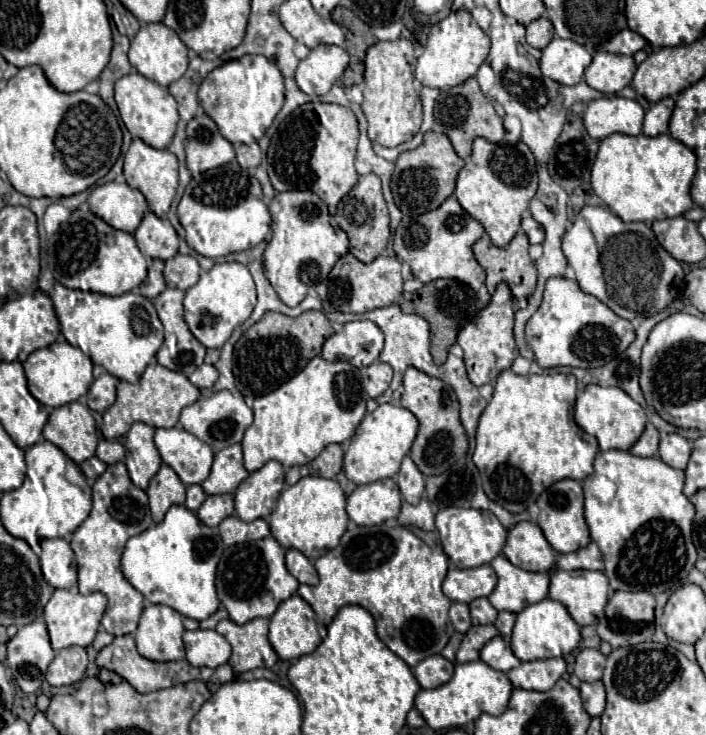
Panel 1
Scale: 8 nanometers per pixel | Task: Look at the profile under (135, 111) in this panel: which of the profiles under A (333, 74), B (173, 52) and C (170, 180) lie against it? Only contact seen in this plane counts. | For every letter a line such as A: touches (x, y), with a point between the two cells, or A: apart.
A: apart
B: touches (149, 78)
C: touches (148, 143)

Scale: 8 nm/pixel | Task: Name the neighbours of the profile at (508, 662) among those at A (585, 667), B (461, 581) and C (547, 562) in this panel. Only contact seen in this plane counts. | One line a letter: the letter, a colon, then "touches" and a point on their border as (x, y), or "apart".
A: apart
B: apart
C: apart

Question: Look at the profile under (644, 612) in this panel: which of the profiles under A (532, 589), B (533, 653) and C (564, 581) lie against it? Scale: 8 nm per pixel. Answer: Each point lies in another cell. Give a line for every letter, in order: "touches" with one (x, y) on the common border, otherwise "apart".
A: apart
B: apart
C: touches (607, 602)

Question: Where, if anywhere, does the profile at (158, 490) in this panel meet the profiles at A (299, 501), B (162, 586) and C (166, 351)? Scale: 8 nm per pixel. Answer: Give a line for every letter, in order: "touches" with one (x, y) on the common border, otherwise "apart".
A: apart
B: touches (166, 512)
C: apart

